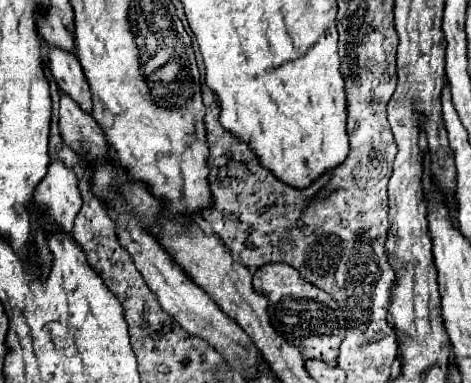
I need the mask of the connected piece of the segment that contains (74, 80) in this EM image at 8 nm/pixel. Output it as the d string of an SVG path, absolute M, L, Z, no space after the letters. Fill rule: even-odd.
M51 48L49 50L49 66L59 84L59 90L63 90L73 102L77 102L83 112L91 114L91 110L93 110L91 92L89 92L89 84L85 82L83 72L81 72L79 60L69 52Z

